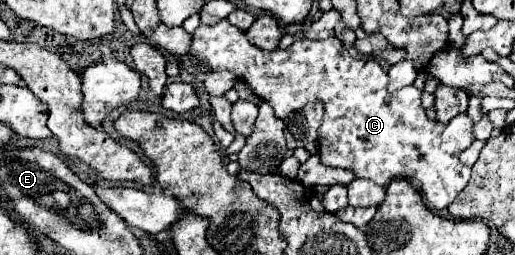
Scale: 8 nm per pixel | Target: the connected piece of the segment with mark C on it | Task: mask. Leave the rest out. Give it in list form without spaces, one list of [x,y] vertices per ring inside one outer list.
[[[220,20],[216,26],[198,26],[190,48],[190,58],[200,66],[226,68],[236,74],[274,108],[278,118],[286,118],[288,112],[298,110],[308,102],[320,100],[324,104],[324,120],[318,130],[318,154],[326,166],[352,170],[356,178],[370,178],[380,186],[388,186],[396,178],[406,178],[416,184],[416,188],[424,194],[428,208],[434,212],[448,208],[470,180],[470,166],[460,162],[460,152],[474,142],[474,122],[466,114],[458,114],[450,124],[428,120],[420,102],[420,92],[414,86],[388,92],[388,74],[384,68],[368,56],[352,58],[344,44],[334,36],[328,40],[302,38],[286,50],[278,48],[274,52],[264,52],[256,46],[250,46],[244,30],[238,30],[228,20]]]

